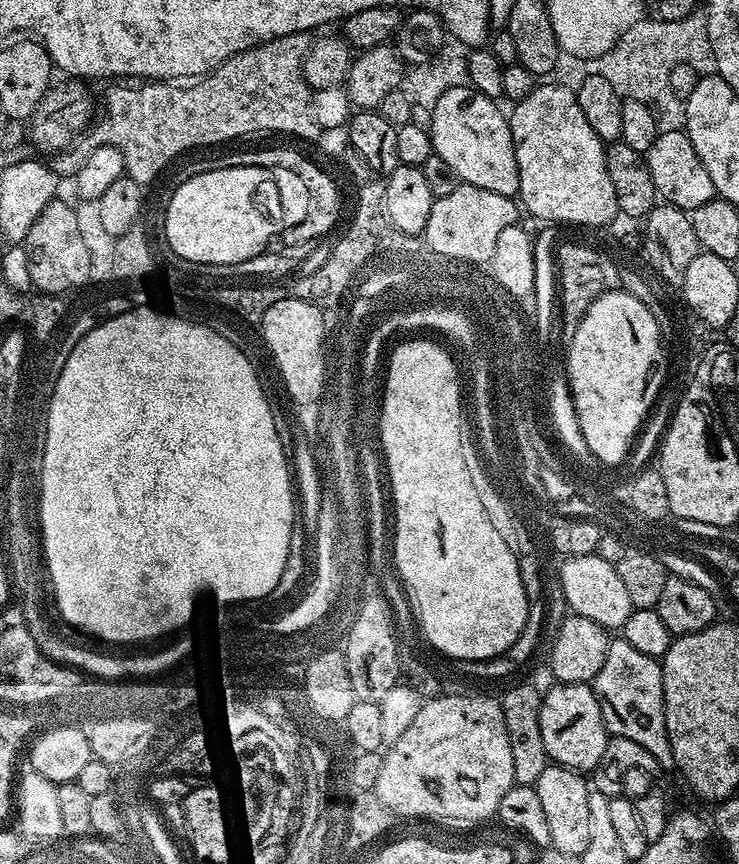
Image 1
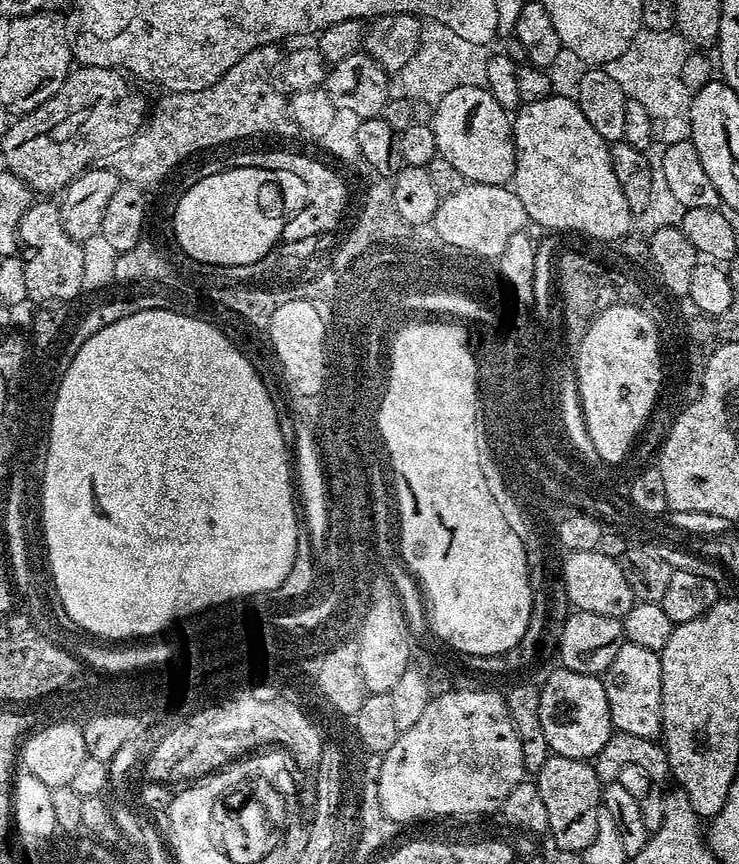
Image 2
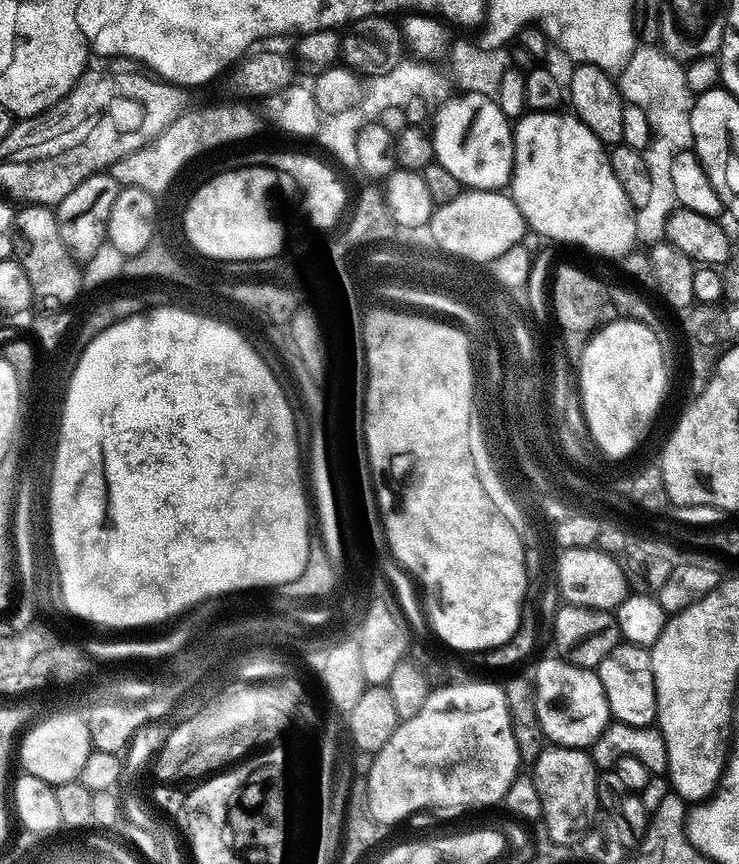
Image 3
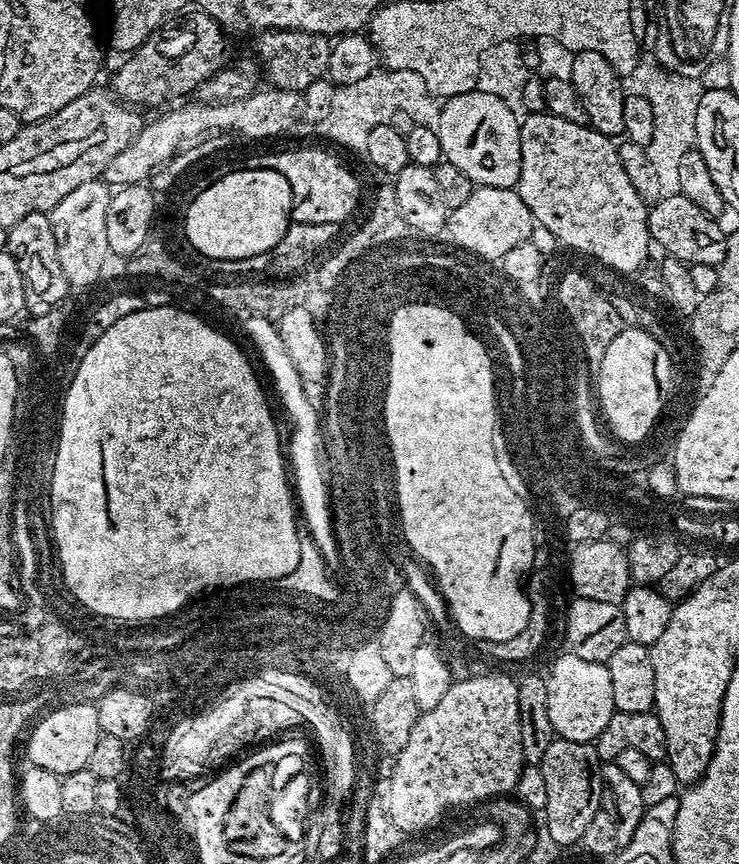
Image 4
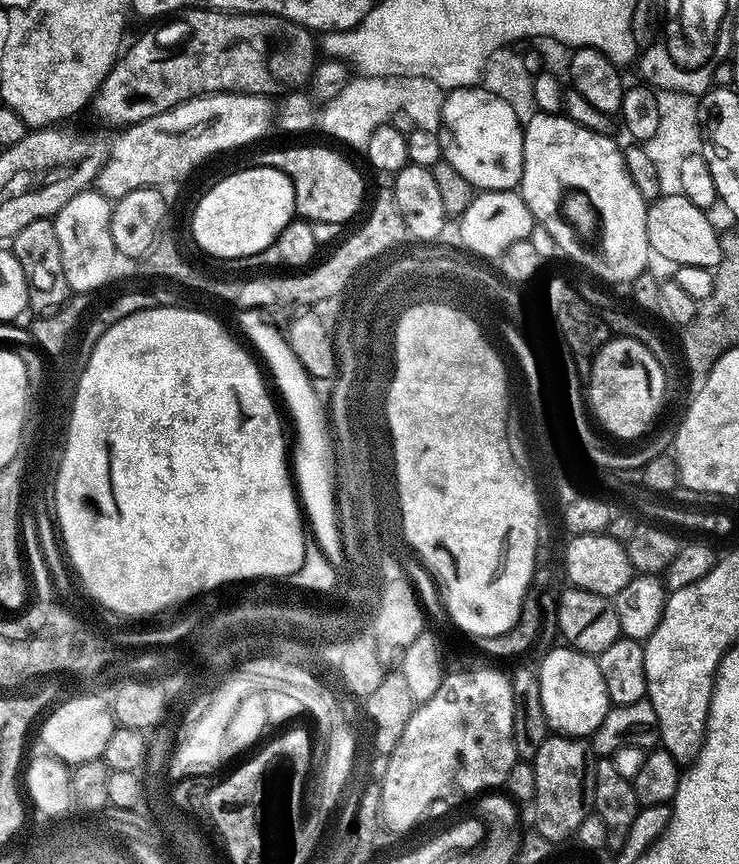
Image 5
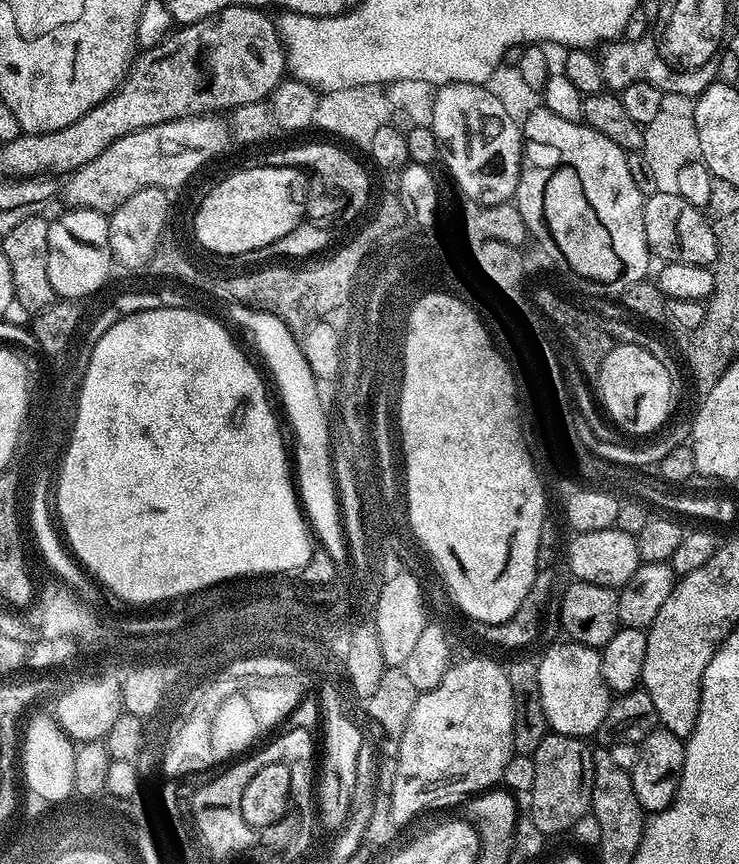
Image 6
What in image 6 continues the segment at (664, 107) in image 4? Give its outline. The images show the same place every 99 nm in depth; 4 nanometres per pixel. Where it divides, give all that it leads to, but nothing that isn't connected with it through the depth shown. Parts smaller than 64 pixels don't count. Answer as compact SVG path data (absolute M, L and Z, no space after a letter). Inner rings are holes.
M664 93L662 107L654 122L643 125L644 146L642 157L648 163L648 172L652 175L652 188L662 194L678 194L678 174L682 166L692 160L700 159L700 143L698 142L698 126L694 126L694 110L696 102L693 97Z

